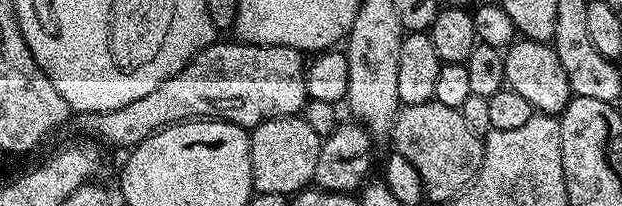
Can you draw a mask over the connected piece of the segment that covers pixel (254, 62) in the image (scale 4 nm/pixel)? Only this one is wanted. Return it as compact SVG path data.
M215 40L200 50L171 80L163 80L148 96L123 108L98 114L78 113L71 126L86 139L109 146L137 146L144 138L177 122L216 120L252 128L272 118L292 118L304 111L307 101L307 58L286 46L256 46L250 42Z

